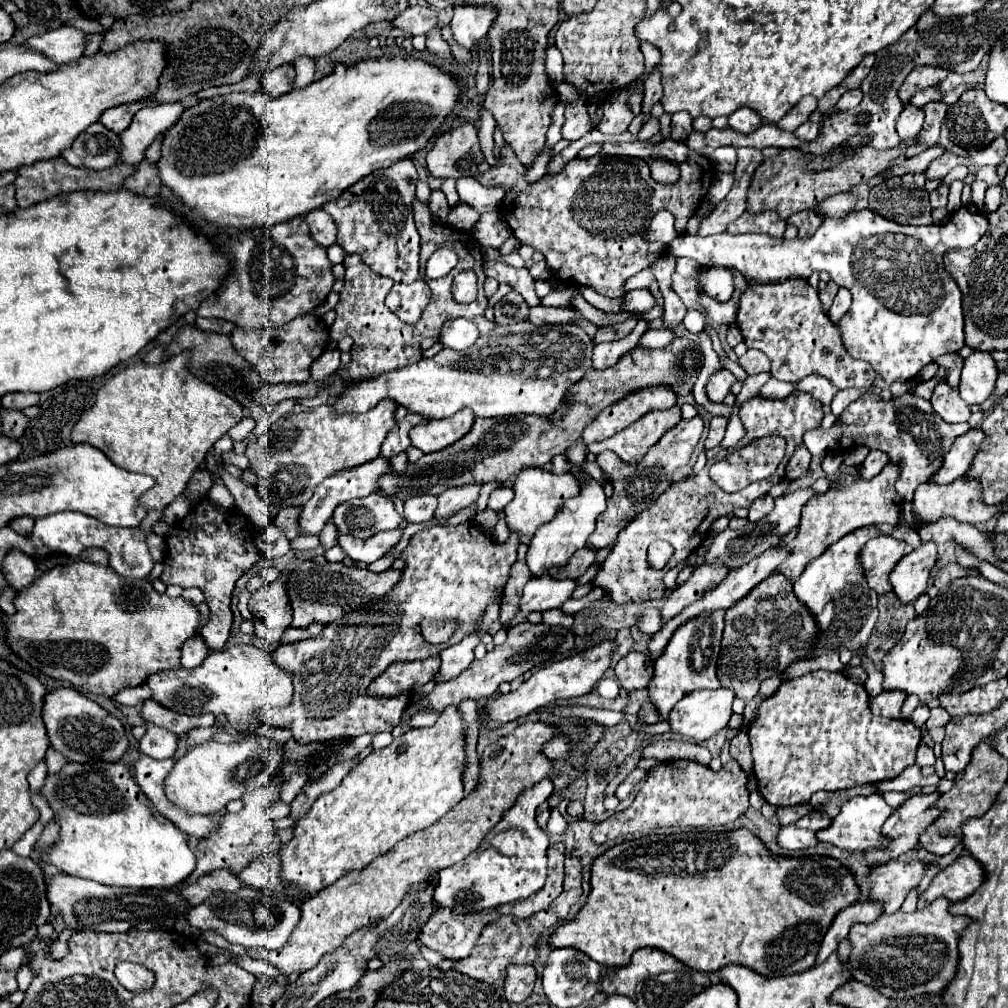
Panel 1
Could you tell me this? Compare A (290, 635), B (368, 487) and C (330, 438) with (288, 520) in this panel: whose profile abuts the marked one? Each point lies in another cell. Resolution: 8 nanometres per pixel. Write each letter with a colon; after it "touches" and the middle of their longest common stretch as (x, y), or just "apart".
A: apart
B: touches (298, 520)
C: touches (289, 505)

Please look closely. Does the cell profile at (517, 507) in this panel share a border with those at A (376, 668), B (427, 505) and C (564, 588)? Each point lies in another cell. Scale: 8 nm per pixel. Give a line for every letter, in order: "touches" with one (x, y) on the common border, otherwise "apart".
A: touches (517, 533)
B: apart
C: apart

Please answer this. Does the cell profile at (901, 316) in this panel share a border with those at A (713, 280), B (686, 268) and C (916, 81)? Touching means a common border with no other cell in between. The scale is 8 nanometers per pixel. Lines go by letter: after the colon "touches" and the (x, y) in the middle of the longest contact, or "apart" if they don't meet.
A: touches (714, 266)
B: touches (693, 260)
C: apart

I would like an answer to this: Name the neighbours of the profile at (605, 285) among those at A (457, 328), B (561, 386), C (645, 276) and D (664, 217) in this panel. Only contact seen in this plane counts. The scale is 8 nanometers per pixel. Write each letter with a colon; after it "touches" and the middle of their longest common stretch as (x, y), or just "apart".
A: apart
B: apart
C: touches (632, 276)
D: touches (650, 222)

